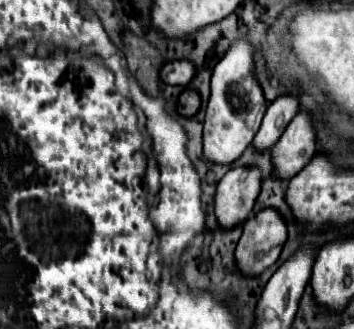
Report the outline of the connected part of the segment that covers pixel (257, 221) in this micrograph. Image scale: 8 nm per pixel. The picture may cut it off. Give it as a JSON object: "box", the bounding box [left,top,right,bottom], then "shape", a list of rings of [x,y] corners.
{"box":[236,210,286,278],"shape":[[[262,210],[248,218],[236,246],[236,266],[248,278],[260,276],[270,268],[286,242],[286,224],[276,210]]]}

